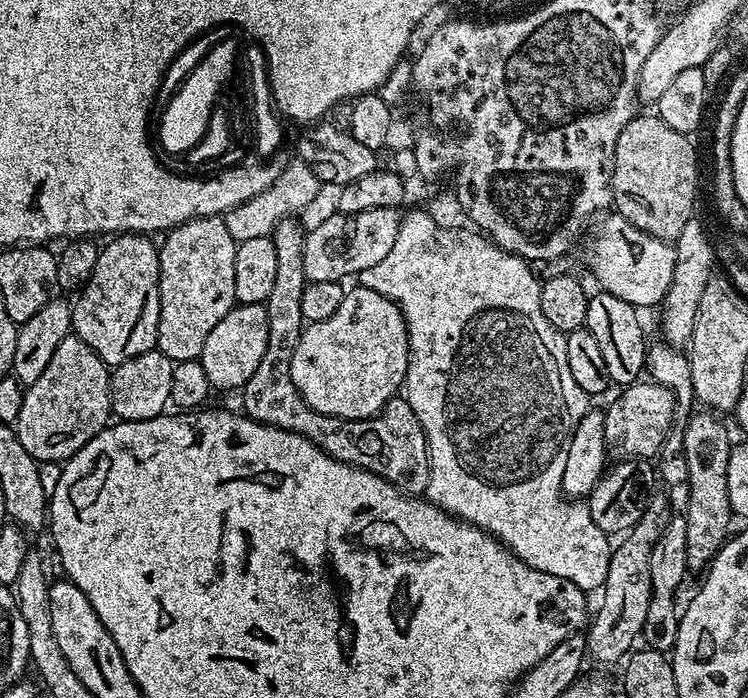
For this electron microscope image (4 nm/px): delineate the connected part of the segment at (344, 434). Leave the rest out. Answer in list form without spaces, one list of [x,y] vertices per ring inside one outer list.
[[[296,218],[278,221],[272,232],[278,271],[274,278],[274,290],[270,290],[270,298],[266,301],[266,351],[242,389],[243,415],[266,426],[290,430],[306,438],[338,462],[346,462],[355,468],[378,474],[405,496],[423,497],[428,491],[430,478],[428,443],[422,430],[422,422],[418,422],[418,414],[410,410],[407,399],[389,400],[384,405],[382,414],[367,416],[364,420],[347,420],[334,418],[330,414],[318,414],[318,410],[311,408],[306,398],[298,394],[298,386],[294,386],[290,366],[294,362],[294,350],[298,350],[298,338],[302,338],[306,323],[302,318],[302,290],[306,283],[303,272],[305,235],[305,228]]]

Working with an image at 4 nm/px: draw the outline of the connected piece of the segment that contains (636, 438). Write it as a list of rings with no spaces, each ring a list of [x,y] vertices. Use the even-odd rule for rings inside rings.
[[[639,380],[627,385],[623,392],[604,410],[604,425],[608,455],[611,459],[632,460],[655,457],[666,438],[674,418],[676,399],[666,386],[651,380]]]

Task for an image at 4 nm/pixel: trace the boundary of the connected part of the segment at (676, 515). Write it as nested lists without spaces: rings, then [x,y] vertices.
[[[676,510],[669,515],[668,524],[664,532],[658,538],[654,550],[650,554],[650,582],[652,583],[652,597],[650,598],[650,610],[646,610],[646,622],[644,623],[643,639],[650,642],[651,647],[657,652],[667,653],[678,638],[678,626],[680,625],[680,612],[676,608],[676,591],[680,588],[684,576],[689,575],[686,562],[686,518],[683,511]]]

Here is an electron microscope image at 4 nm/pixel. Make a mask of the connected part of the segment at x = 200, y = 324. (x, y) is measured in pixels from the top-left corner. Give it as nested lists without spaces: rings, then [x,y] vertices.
[[[199,216],[171,229],[159,245],[160,317],[156,343],[171,360],[199,357],[210,330],[226,318],[236,304],[234,254],[237,242],[230,238],[223,216]]]

